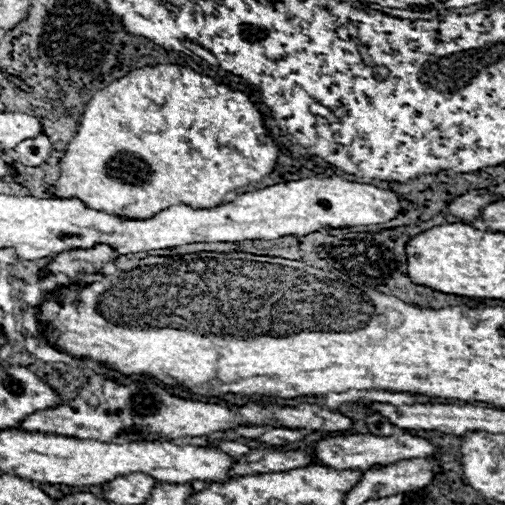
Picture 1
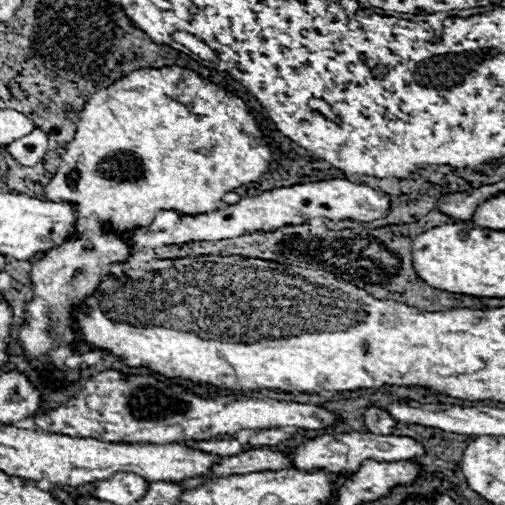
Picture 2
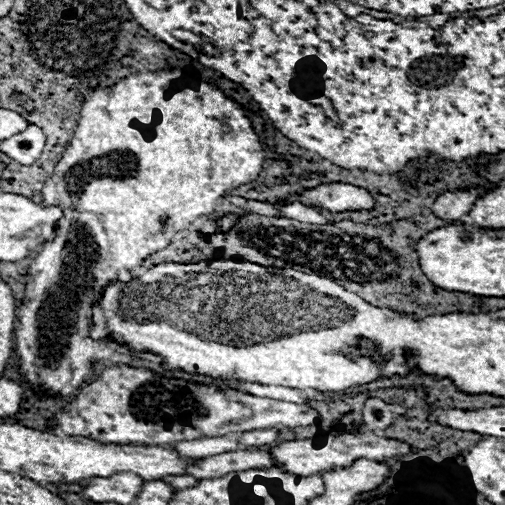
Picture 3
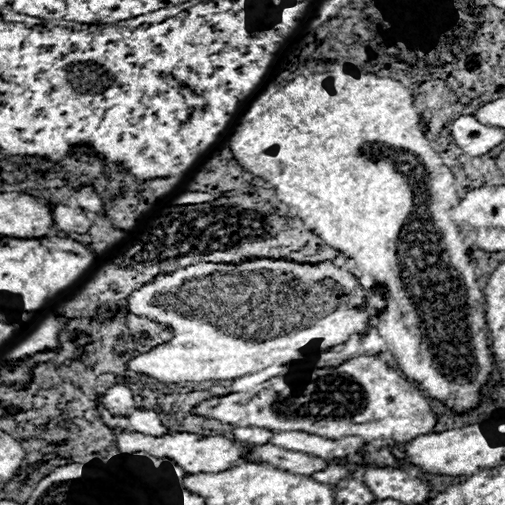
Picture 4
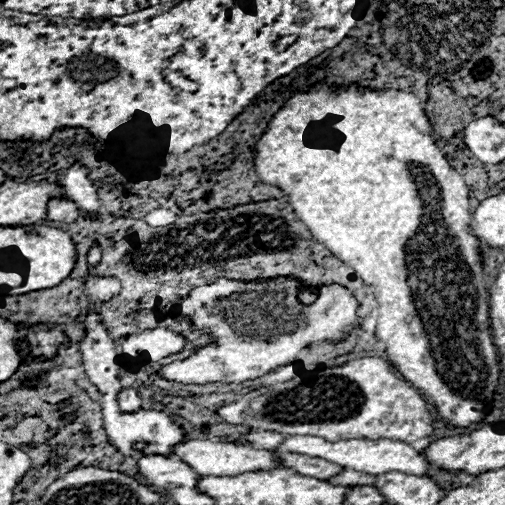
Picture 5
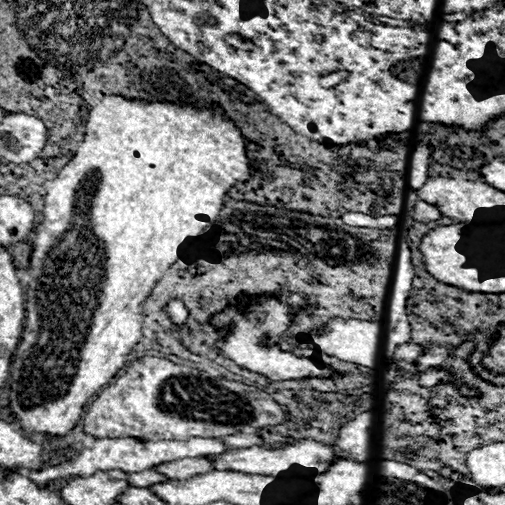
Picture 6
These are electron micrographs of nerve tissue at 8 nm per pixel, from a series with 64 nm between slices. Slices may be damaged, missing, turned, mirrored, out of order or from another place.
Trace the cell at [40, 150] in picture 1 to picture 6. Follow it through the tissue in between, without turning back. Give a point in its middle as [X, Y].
[20, 137]

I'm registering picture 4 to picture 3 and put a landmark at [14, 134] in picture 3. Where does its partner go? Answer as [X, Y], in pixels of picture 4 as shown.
[481, 126]

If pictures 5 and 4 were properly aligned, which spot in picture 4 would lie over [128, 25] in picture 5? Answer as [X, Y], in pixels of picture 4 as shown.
[135, 30]

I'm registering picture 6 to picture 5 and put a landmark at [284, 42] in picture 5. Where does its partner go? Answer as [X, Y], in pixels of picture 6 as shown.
[227, 43]

